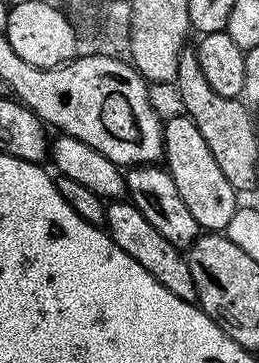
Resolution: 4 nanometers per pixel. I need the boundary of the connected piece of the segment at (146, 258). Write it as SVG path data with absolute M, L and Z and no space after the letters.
M110 200L106 202L106 220L104 229L110 235L110 239L120 248L120 252L128 252L148 276L152 276L172 296L180 296L180 300L197 303L196 284L192 280L192 268L188 268L186 254L176 248L176 244L171 244L165 236L160 236L156 228L147 218L140 213L140 208L128 200Z

